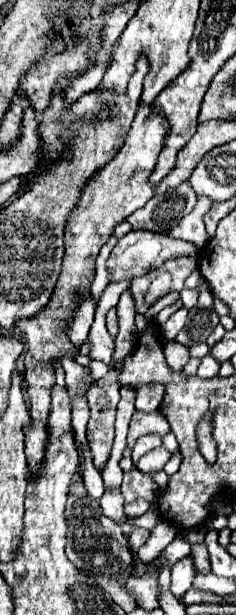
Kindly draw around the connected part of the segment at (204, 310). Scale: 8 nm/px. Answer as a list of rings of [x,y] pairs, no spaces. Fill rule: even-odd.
[[[202,282],[198,286],[200,296],[194,308],[190,308],[188,312],[188,320],[186,326],[178,332],[178,342],[184,346],[192,346],[196,342],[206,342],[206,338],[210,336],[210,332],[216,328],[218,324],[218,314],[214,312],[214,302],[212,302],[212,292],[208,290],[208,284]]]

